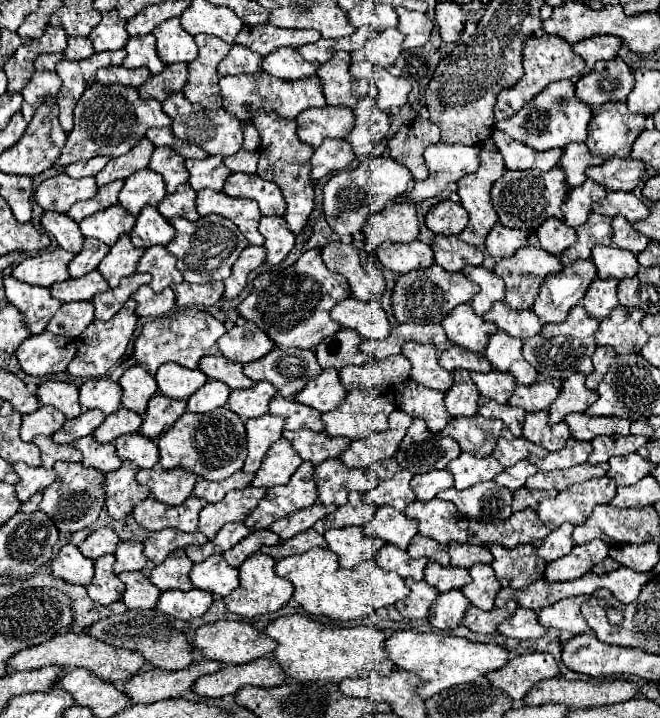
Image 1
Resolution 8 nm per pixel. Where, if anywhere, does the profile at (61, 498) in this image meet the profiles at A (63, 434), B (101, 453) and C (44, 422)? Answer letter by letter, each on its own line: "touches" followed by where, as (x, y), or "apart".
A: apart
B: touches (92, 467)
C: apart

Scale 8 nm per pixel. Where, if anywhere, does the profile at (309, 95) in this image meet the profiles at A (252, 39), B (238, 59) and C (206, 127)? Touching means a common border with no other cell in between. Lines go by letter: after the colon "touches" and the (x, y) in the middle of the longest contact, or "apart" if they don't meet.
A: apart
B: touches (241, 73)
C: touches (233, 115)

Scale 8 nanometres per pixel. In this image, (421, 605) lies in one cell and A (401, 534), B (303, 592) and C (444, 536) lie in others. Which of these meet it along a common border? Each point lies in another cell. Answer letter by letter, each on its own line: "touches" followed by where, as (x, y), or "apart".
A: apart
B: touches (409, 592)
C: apart

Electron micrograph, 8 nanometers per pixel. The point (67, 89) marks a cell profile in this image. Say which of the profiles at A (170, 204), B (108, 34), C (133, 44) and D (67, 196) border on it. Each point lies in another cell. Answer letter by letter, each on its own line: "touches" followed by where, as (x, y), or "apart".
A: apart
B: touches (109, 50)
C: touches (125, 56)
D: apart

